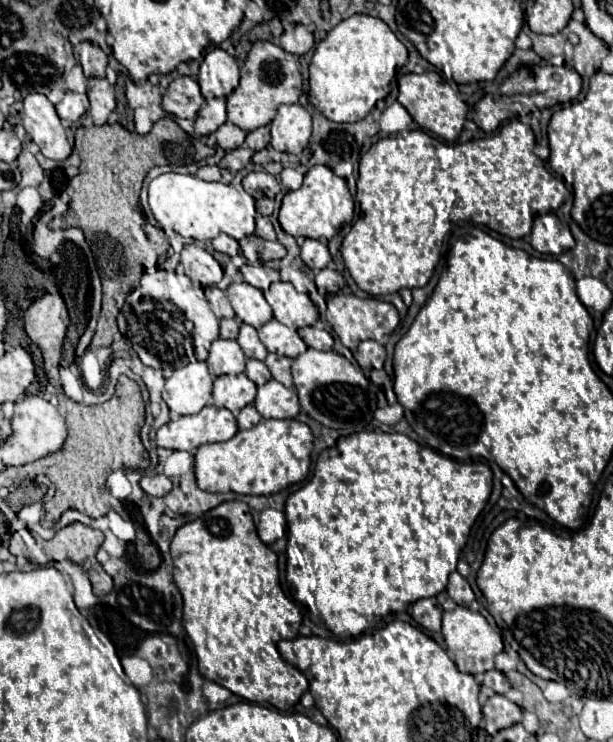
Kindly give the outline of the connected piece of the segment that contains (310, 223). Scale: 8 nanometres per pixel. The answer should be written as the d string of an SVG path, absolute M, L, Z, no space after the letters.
M313 166L307 174L305 174L305 180L303 180L303 186L295 192L287 192L285 198L283 198L283 204L281 204L281 210L279 210L279 224L281 228L291 234L291 236L303 236L303 238L325 238L325 240L331 240L333 236L338 232L341 226L349 224L354 214L354 200L351 194L349 194L349 188L345 184L343 178L339 178L331 168L327 166Z

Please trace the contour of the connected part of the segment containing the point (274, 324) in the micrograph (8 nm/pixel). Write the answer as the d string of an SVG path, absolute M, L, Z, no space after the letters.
M269 320L261 330L259 330L261 342L265 348L273 354L287 356L287 358L297 358L307 350L305 342L299 338L299 334L287 326L283 326L277 320Z

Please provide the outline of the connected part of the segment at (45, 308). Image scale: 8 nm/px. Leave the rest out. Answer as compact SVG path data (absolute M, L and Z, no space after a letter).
M45 294L25 310L25 332L39 346L45 360L45 374L49 382L61 392L59 358L63 338L69 326L69 314L60 294Z

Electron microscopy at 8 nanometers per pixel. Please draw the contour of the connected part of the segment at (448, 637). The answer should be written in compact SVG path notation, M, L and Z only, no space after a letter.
M455 606L453 610L447 610L443 614L443 638L455 666L467 674L493 670L493 660L503 650L503 640L499 632L495 632L479 612L471 612L465 606Z

